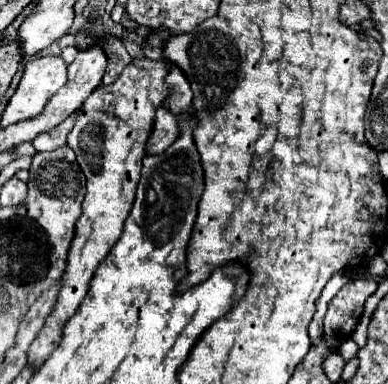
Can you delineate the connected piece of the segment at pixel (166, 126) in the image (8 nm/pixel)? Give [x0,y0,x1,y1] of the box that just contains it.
[146,107,178,155]

